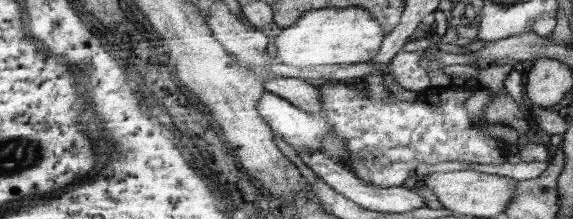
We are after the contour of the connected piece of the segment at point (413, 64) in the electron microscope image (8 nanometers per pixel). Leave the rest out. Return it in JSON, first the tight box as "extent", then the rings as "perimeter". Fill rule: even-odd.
{"extent":[386,50,429,93],"perimeter":[[[400,50],[391,61],[391,70],[386,69],[386,73],[392,75],[393,79],[400,82],[400,87],[411,93],[428,89],[429,76],[420,69],[420,58],[421,53],[418,51]]]}

